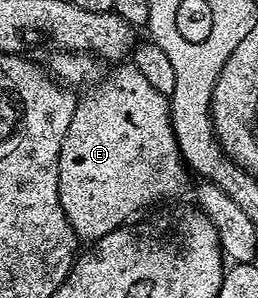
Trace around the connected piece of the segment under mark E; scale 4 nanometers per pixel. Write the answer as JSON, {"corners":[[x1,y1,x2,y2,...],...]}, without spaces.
{"corners":[[117,64,77,103,71,116,71,128,59,152,59,204,77,233,78,239,96,240,107,232,126,225,136,210,173,194,185,186,187,167,175,140,173,121,169,115,169,98,155,92,147,79,132,64]]}

